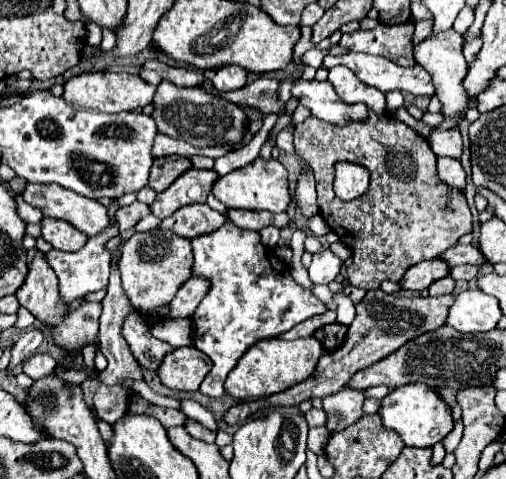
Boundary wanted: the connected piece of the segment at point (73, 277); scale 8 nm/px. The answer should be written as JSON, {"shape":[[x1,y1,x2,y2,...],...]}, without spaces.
{"shape":[[116,200,110,202,108,206,108,216,110,216,110,226,106,230,102,230,100,234,96,234,94,238,90,238,86,242,86,246,78,252,62,252,62,250,50,250,44,254,46,262,50,264,50,268,56,272,56,278,58,278,58,286,60,286,60,296,62,300,66,300,66,304,74,302,76,298,84,298,86,294,90,292,98,292,102,288,108,286,108,276,110,276,110,260,112,260,112,254,106,250,106,242,114,236,118,236,118,222,116,222,116,210,118,210,118,204]]}

